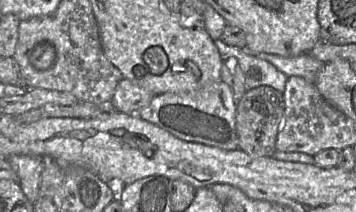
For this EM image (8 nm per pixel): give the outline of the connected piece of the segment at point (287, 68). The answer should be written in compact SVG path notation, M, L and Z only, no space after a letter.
M250 53L248 55L269 62L287 77L301 77L311 84L314 84L316 75L325 64L323 61L313 58L309 53L298 57L281 57L266 53Z

